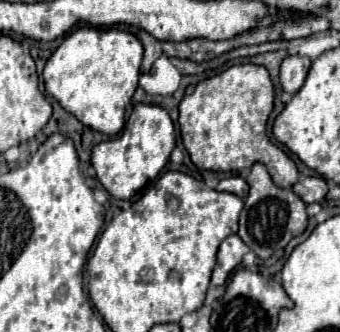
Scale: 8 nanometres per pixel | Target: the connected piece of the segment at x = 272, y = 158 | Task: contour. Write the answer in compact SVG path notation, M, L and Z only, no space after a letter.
M234 64L222 74L196 84L194 92L180 102L180 134L182 142L200 170L244 172L254 162L262 162L274 184L290 188L298 180L298 168L284 150L266 136L266 122L274 108L274 86L270 74L258 64Z

